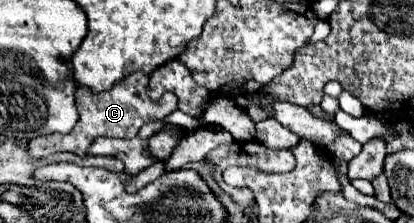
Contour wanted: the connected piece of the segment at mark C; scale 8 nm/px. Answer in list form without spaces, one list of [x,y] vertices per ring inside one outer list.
[[[131,72],[125,76],[125,80],[117,82],[111,90],[105,92],[91,92],[91,88],[77,86],[75,90],[75,102],[79,110],[79,122],[69,134],[49,134],[41,138],[33,138],[27,144],[27,154],[31,158],[47,158],[57,152],[73,152],[79,156],[85,156],[89,144],[99,138],[99,136],[109,136],[109,138],[135,138],[139,128],[149,122],[163,120],[178,108],[178,98],[170,92],[168,102],[153,102],[147,96],[147,84],[149,84],[149,74],[145,72]]]

